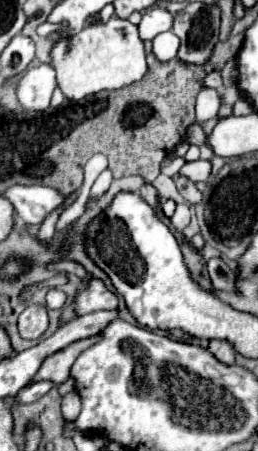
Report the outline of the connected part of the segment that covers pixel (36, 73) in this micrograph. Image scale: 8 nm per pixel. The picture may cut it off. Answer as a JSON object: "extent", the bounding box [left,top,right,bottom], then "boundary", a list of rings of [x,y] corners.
{"extent":[16,63,56,111],"boundary":[[[40,63],[36,67],[30,67],[16,85],[18,101],[24,105],[24,109],[30,111],[42,111],[48,109],[52,91],[56,87],[56,71],[50,63]]]}

